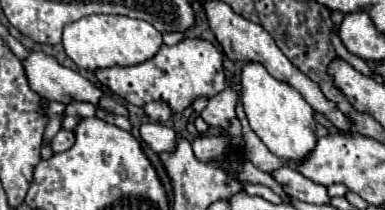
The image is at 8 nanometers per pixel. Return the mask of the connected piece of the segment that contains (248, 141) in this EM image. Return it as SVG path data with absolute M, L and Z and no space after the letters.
M241 100L237 102L236 114L242 125L244 154L253 165L267 173L283 166L284 162L272 154L250 128Z

